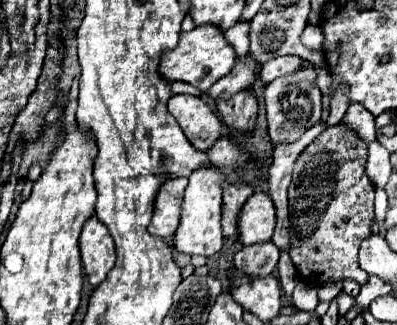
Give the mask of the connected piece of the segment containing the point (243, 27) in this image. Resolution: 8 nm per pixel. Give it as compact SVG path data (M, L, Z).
M237 22L229 32L225 32L225 40L229 40L229 44L233 44L237 62L241 62L245 56L249 56L249 26L247 26L247 22Z

